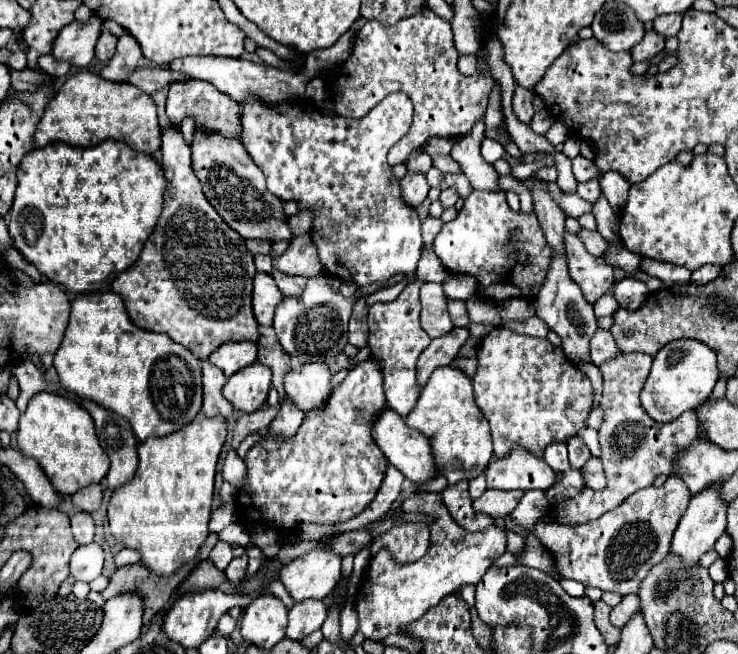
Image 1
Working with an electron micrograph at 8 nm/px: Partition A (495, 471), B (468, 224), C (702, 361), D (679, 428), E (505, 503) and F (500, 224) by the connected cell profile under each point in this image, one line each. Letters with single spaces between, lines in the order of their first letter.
A
B F
C
D
E

